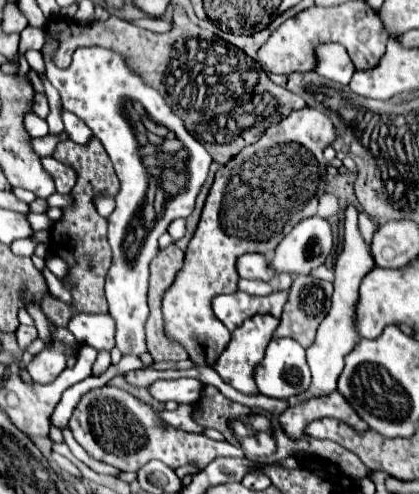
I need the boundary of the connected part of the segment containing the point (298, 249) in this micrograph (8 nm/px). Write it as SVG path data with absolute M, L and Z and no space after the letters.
M309 217L277 245L269 259L269 267L281 275L311 275L313 269L325 263L333 249L331 227L323 217Z

